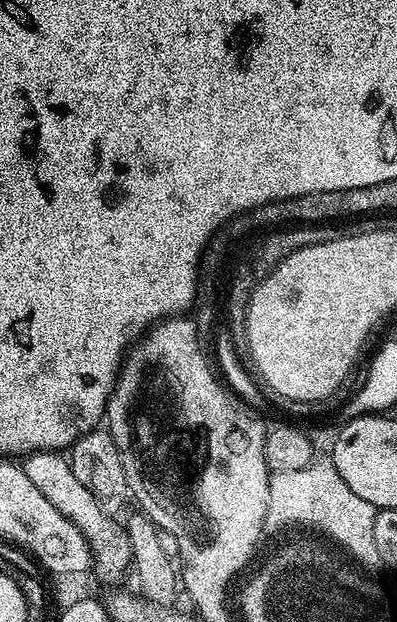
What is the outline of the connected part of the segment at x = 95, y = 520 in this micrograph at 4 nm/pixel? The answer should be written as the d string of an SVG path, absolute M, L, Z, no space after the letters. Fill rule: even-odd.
M33 451L22 460L21 466L26 476L41 489L41 493L56 506L57 511L69 517L81 529L90 545L94 576L97 575L105 583L115 583L126 571L128 574L131 546L126 528L120 522L118 524L110 512L97 505L96 498L74 476L70 460L56 451Z

